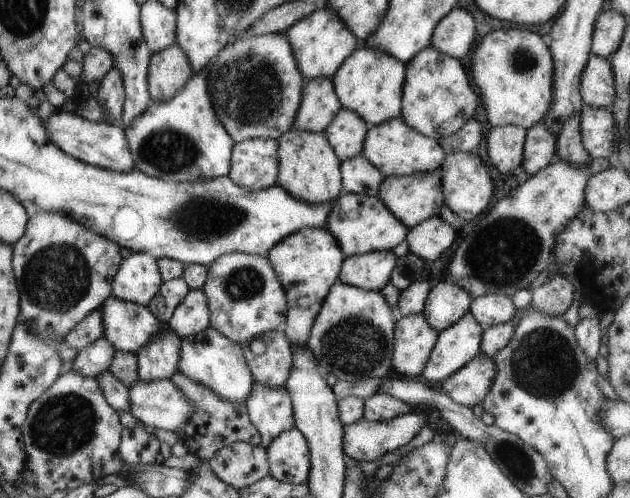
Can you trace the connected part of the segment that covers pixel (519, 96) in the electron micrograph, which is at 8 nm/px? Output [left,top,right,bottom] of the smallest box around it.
[470,24,554,131]

